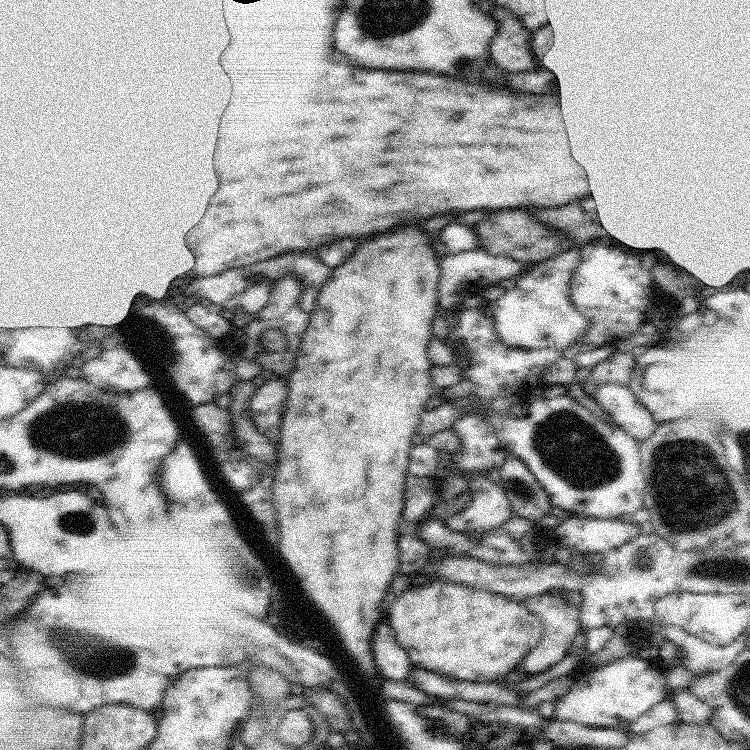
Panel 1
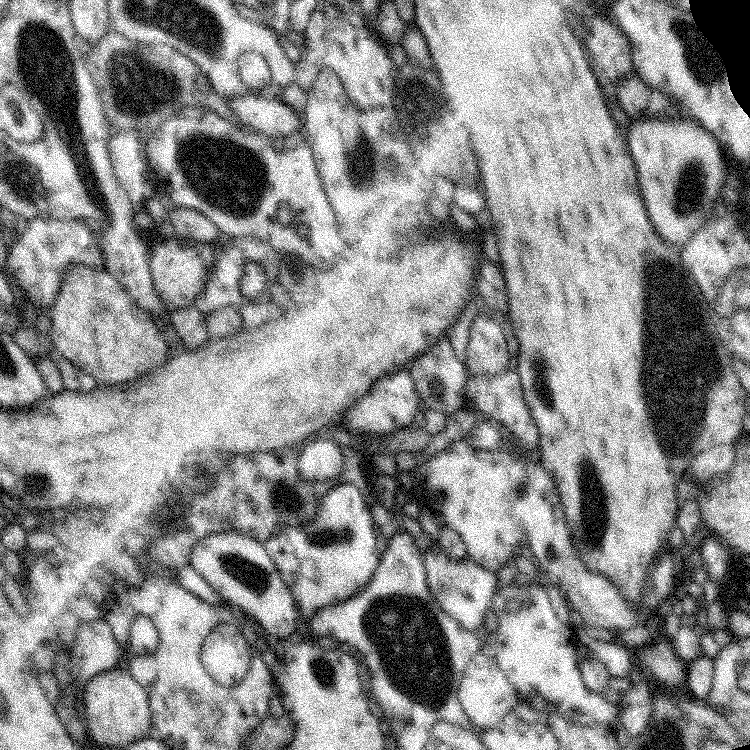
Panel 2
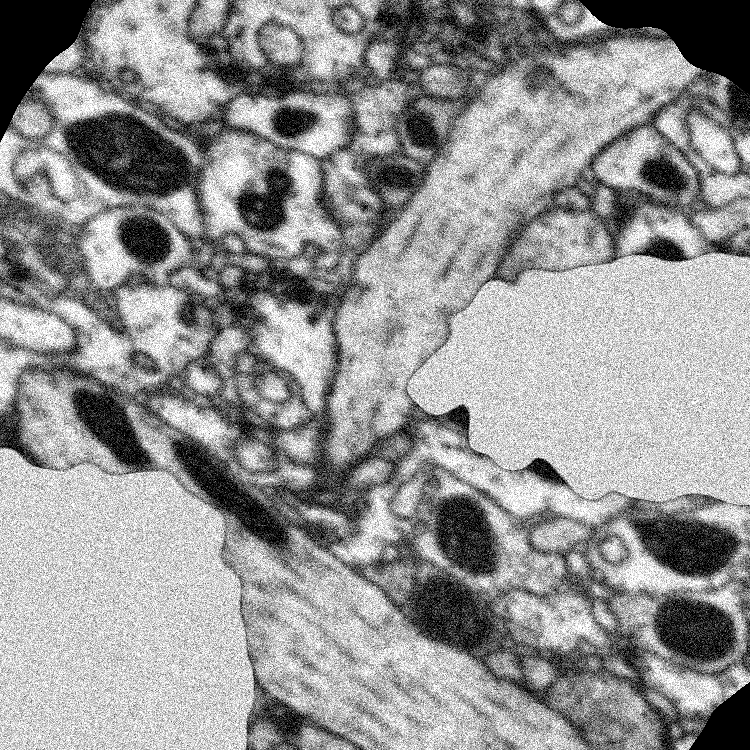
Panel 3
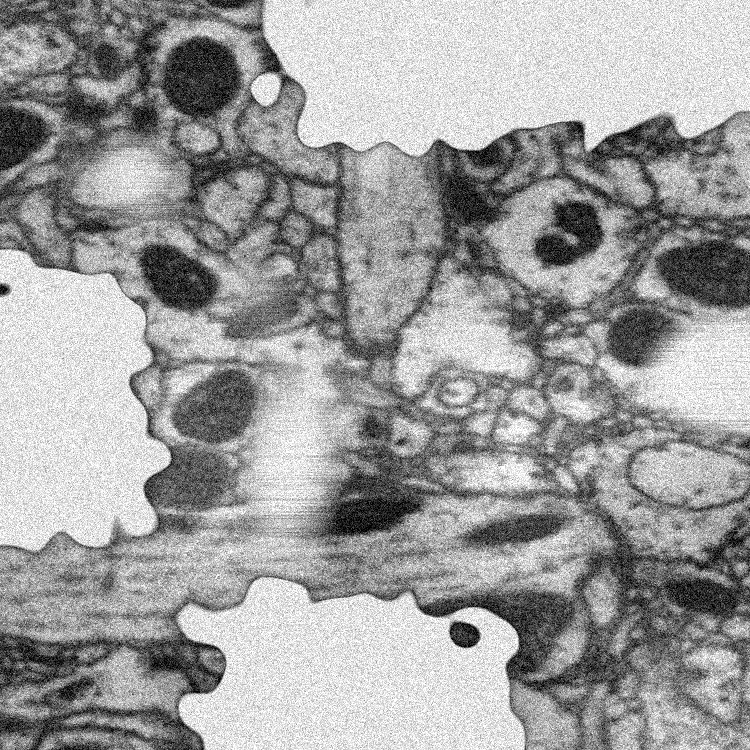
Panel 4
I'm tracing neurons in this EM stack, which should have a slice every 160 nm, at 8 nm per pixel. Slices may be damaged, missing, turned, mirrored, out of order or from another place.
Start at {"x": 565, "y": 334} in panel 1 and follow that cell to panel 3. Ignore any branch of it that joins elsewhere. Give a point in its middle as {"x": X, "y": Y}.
{"x": 486, "y": 549}

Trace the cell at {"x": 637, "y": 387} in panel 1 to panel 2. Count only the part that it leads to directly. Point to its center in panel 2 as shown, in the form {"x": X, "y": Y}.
{"x": 195, "y": 17}

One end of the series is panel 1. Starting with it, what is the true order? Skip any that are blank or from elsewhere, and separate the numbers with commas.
1, 2, 3, 4

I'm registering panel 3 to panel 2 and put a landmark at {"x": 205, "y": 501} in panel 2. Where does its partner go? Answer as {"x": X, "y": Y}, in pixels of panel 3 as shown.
{"x": 386, "y": 157}

